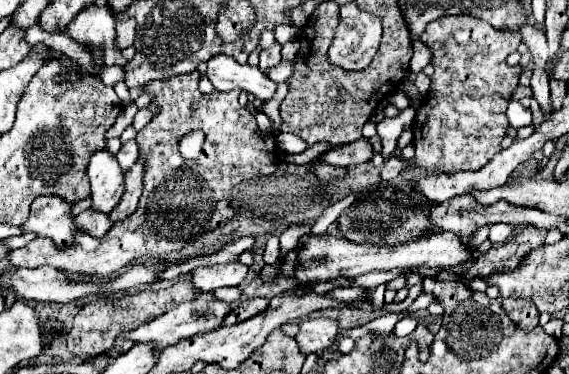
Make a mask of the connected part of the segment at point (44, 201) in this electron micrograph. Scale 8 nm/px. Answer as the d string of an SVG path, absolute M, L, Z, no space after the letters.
M41 195L31 203L31 215L21 227L25 233L37 233L39 237L51 237L55 245L65 249L71 245L77 223L71 215L71 203L63 197Z

